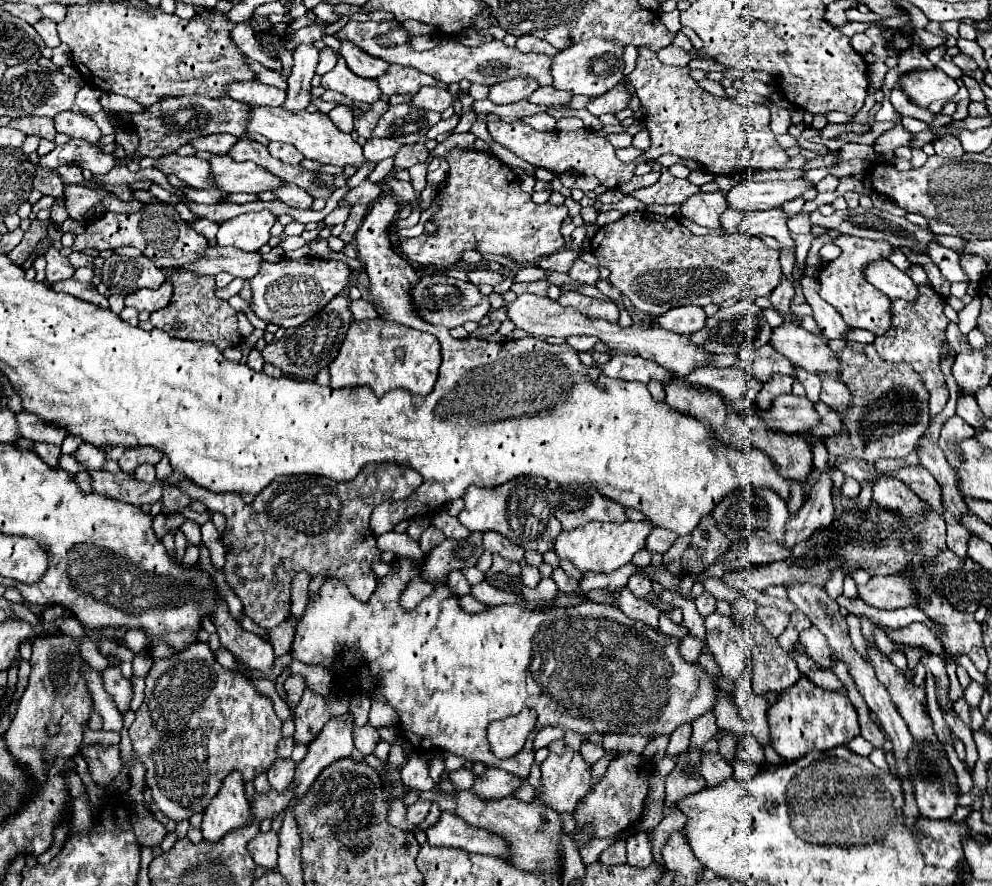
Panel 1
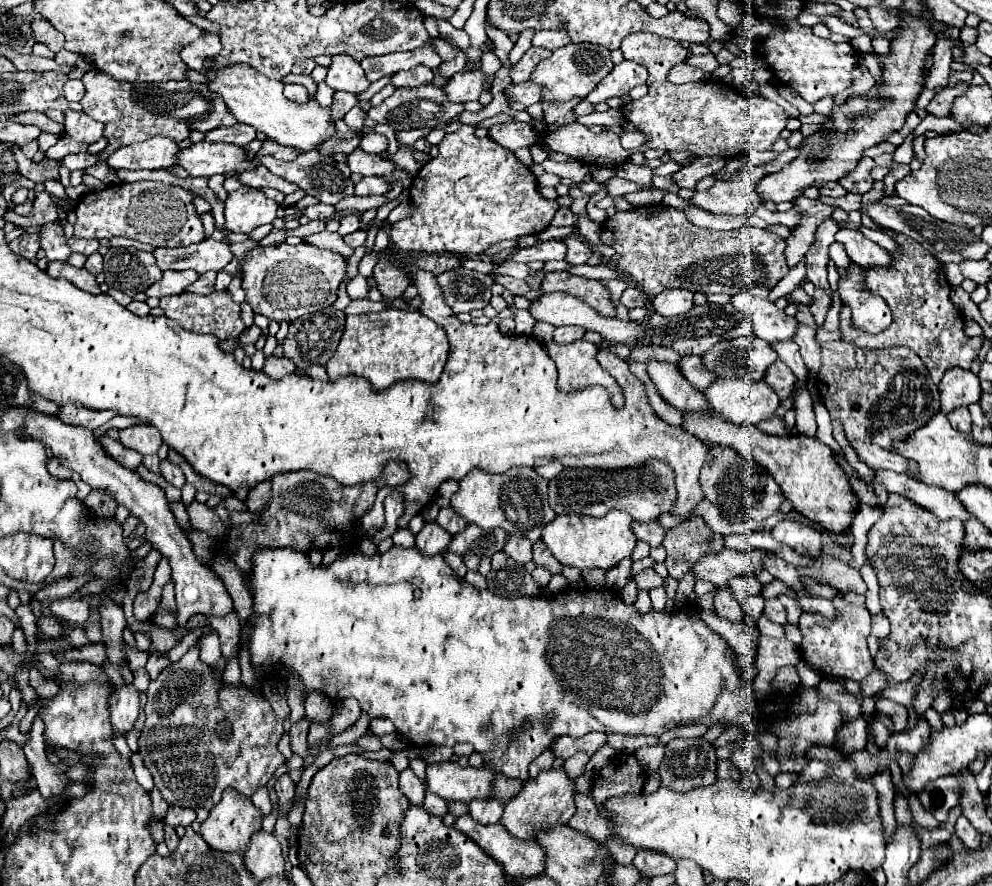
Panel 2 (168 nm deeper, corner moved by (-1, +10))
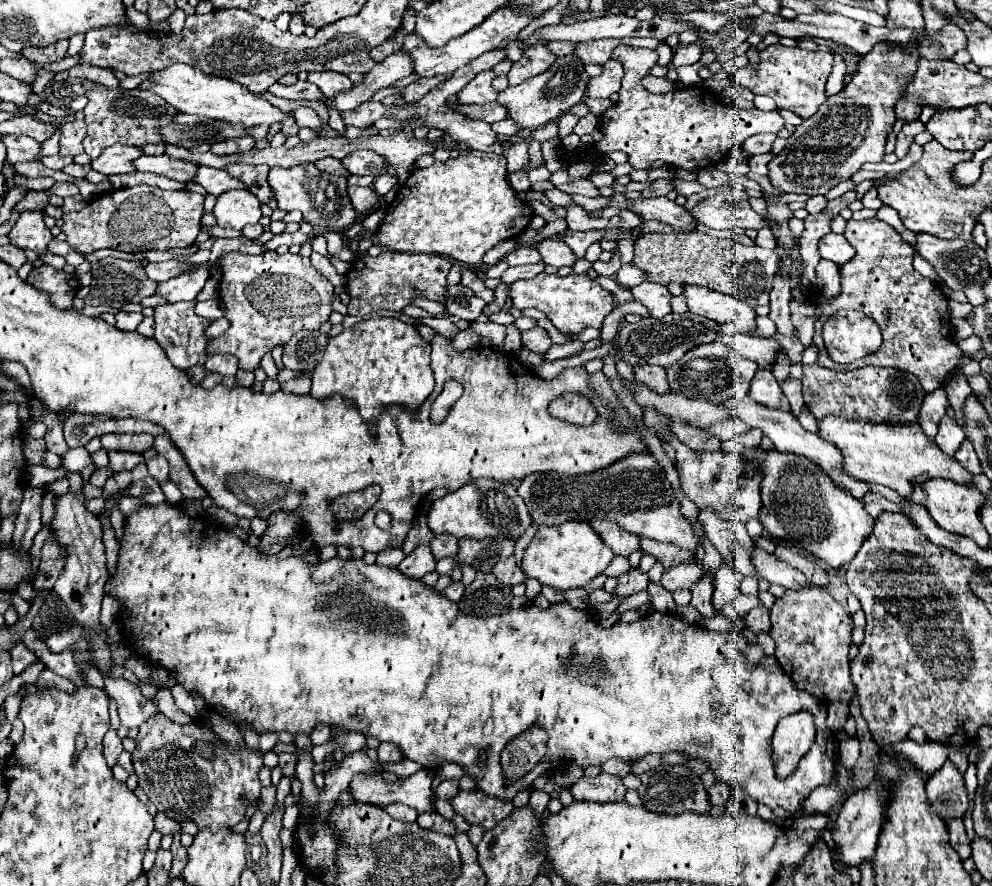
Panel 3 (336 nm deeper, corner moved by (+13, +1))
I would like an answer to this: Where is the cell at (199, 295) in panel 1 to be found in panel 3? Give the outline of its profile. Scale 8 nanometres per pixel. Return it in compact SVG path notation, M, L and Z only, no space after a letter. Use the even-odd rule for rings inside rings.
M194 301L160 305L160 307L154 309L154 321L156 321L154 339L166 351L172 365L180 367L180 371L188 371L194 365L204 365L204 361L206 361L206 345L208 345L208 339L204 337L204 331L210 325L210 321L204 319L204 317L198 317L194 313Z

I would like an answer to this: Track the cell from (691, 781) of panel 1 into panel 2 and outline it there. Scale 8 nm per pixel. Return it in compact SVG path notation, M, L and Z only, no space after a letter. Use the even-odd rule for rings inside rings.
M672 738L658 768L662 786L686 792L716 782L714 746L704 738Z

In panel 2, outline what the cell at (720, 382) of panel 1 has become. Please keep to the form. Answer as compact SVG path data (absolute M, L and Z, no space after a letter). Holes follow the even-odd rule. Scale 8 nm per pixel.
M684 356L682 362L678 364L678 368L682 370L682 374L686 376L686 380L696 386L700 392L704 392L706 388L710 388L712 380L718 378L714 376L714 372L710 372L704 364L702 364L702 358L700 356Z

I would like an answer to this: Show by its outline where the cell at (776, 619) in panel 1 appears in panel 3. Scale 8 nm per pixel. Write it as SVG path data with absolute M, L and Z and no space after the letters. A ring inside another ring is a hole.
M756 607L752 609L748 615L746 615L746 627L750 631L754 631L756 635L758 633L768 633L770 629L770 617L768 617L768 609L766 607Z

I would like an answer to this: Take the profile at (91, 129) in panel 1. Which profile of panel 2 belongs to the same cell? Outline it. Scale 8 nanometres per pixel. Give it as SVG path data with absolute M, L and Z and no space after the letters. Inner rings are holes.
M66 110L64 118L66 118L64 130L70 138L82 140L82 142L88 142L88 144L102 138L102 122L90 118L88 114L78 112L78 110Z

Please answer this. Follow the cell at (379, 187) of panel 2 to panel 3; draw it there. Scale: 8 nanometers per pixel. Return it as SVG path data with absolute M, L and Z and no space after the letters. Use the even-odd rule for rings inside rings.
M350 187L348 195L352 199L352 205L358 209L358 213L366 213L368 209L378 205L378 195L372 187Z

